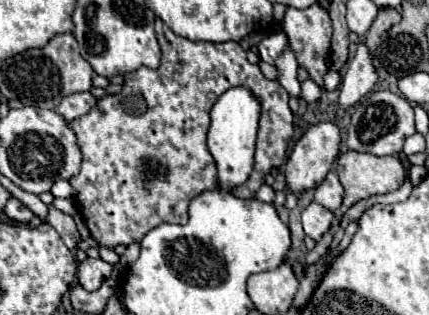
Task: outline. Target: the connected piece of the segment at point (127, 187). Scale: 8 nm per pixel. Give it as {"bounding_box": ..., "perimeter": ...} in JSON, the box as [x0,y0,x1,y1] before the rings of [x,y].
{"bounding_box":[71,20,293,248],"perimeter":[[[155,20],[157,40],[161,44],[161,64],[159,68],[139,68],[125,74],[123,90],[119,94],[109,94],[99,100],[91,112],[75,118],[71,128],[79,136],[79,148],[83,152],[83,164],[79,176],[71,178],[71,186],[77,190],[75,202],[89,226],[91,236],[103,248],[115,248],[119,244],[129,246],[131,242],[141,242],[141,238],[157,228],[159,224],[185,224],[187,206],[199,194],[215,190],[219,186],[215,160],[207,148],[209,112],[217,98],[235,86],[247,86],[247,90],[265,106],[265,120],[259,120],[259,144],[255,150],[255,168],[249,180],[233,188],[239,198],[251,198],[265,182],[271,168],[279,168],[285,162],[285,144],[293,136],[293,114],[287,106],[289,94],[277,80],[265,80],[257,64],[247,60],[245,50],[237,42],[193,42],[189,38],[177,36],[163,20]]]}

